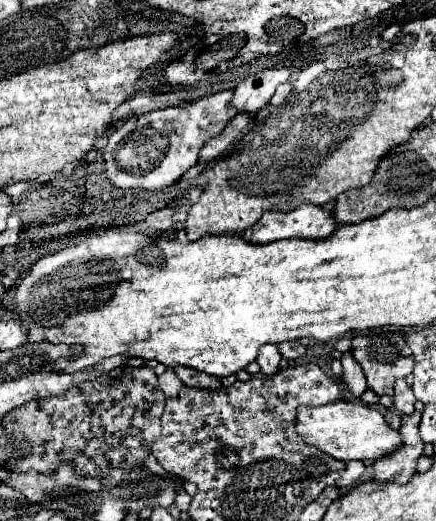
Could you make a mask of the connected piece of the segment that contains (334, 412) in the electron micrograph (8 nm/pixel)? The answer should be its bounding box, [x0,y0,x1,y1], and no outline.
[296,402,402,460]

